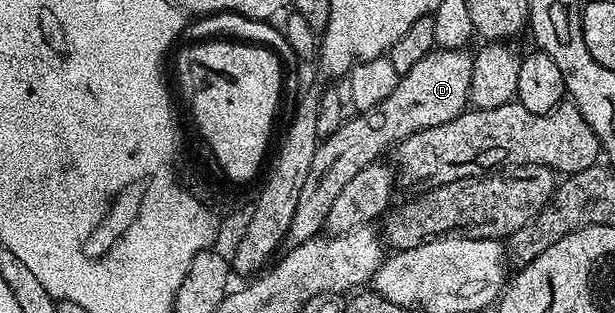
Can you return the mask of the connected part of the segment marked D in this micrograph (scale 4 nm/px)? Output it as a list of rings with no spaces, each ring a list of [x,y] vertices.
[[[435,49],[415,64],[415,69],[398,78],[395,89],[379,109],[363,111],[346,118],[341,127],[322,138],[311,161],[307,181],[299,192],[299,205],[295,205],[295,217],[291,217],[291,229],[287,236],[290,248],[303,245],[303,241],[318,238],[322,234],[331,205],[343,190],[343,185],[360,170],[378,162],[385,150],[401,143],[411,133],[447,125],[470,106],[469,90],[473,77],[473,55],[468,50],[447,51]]]

